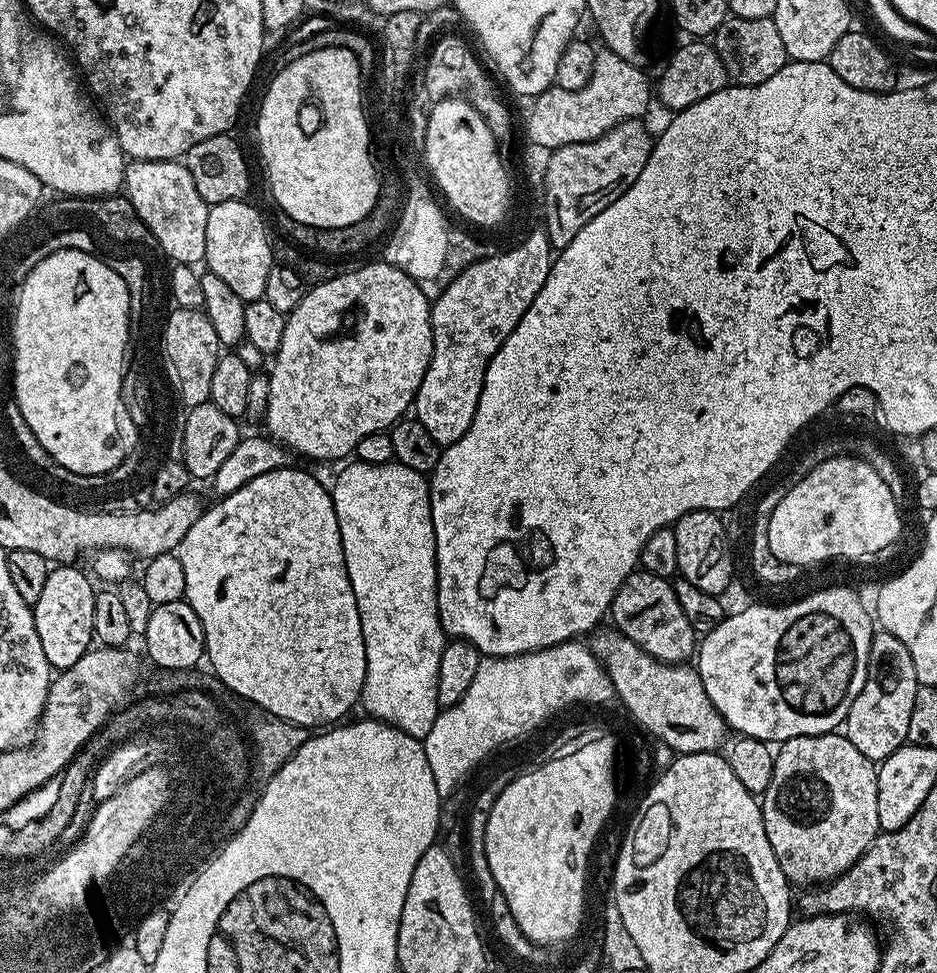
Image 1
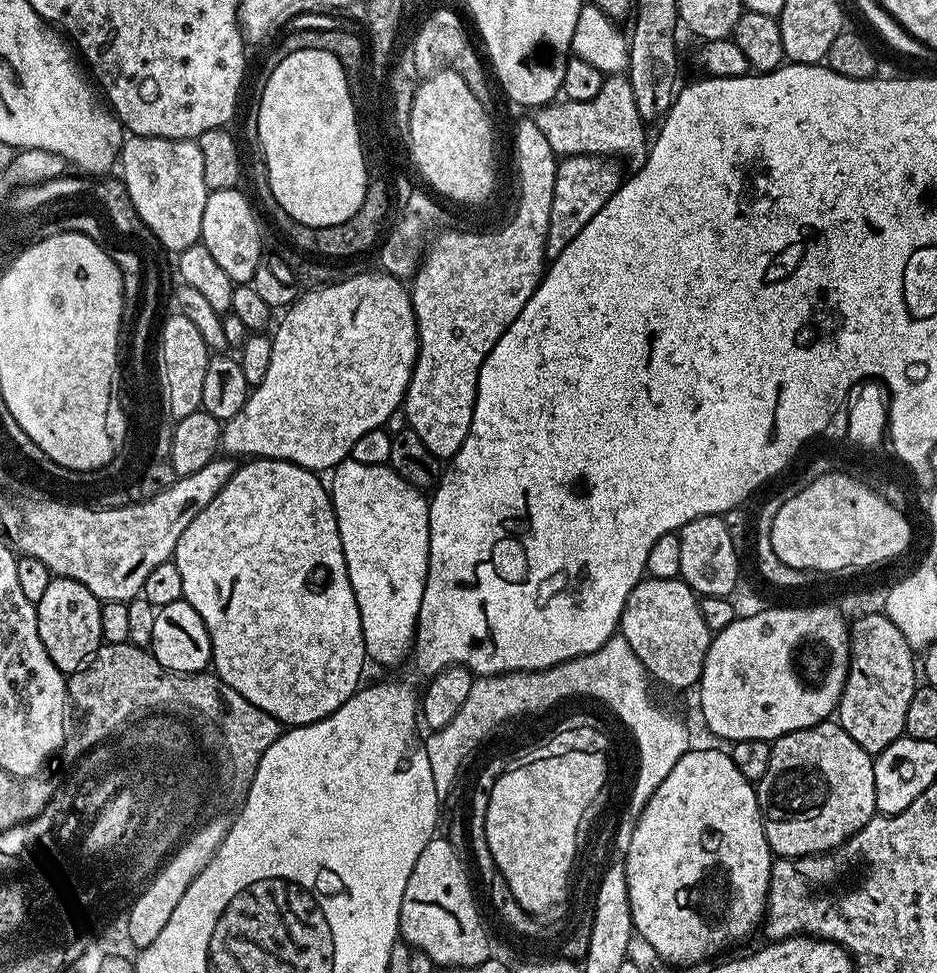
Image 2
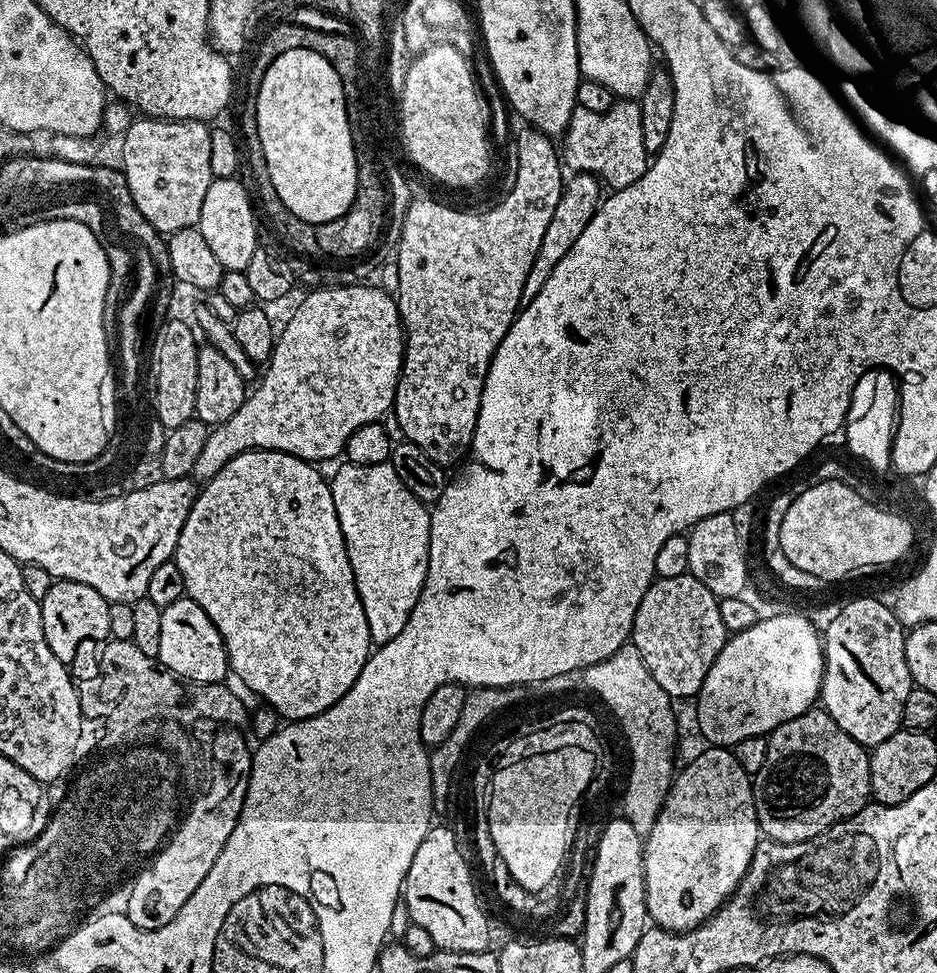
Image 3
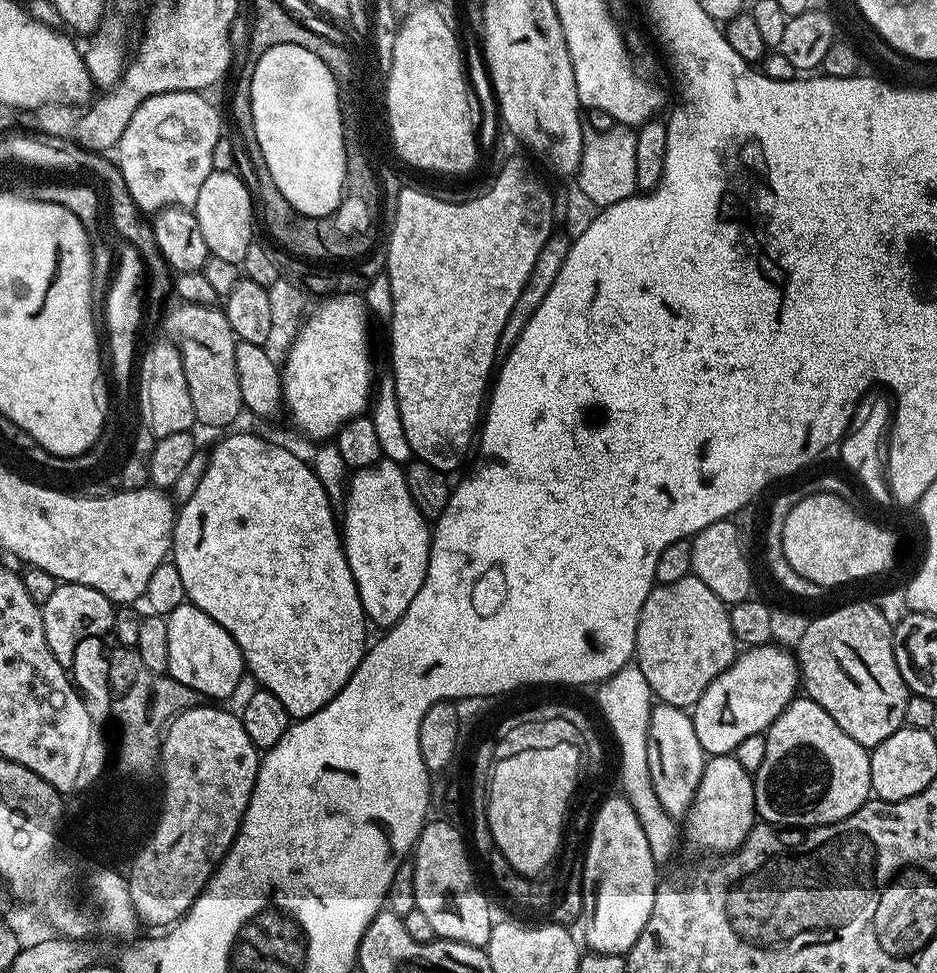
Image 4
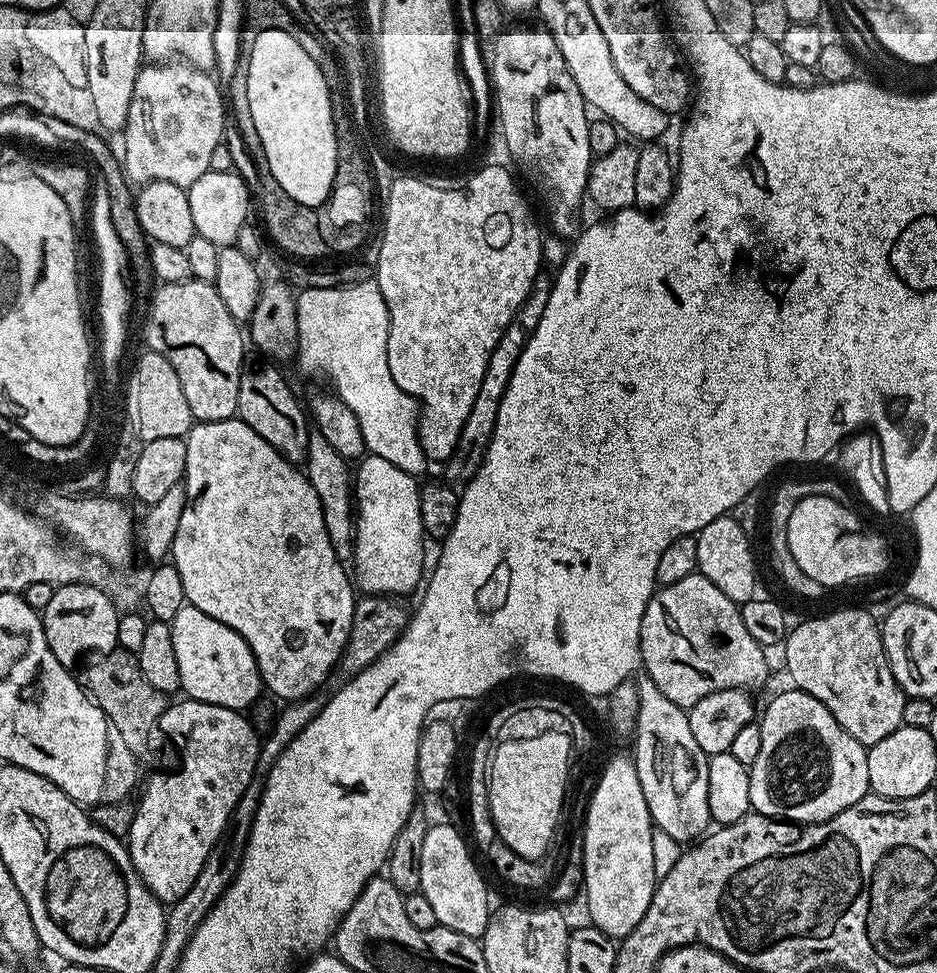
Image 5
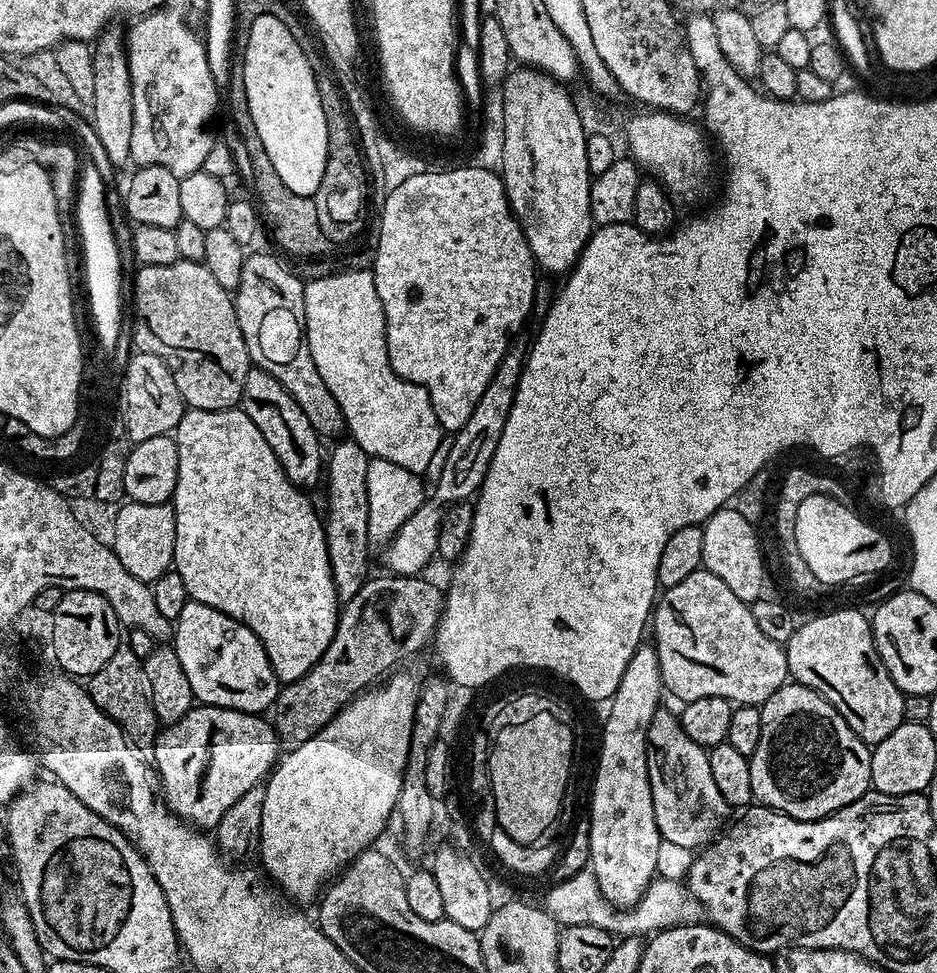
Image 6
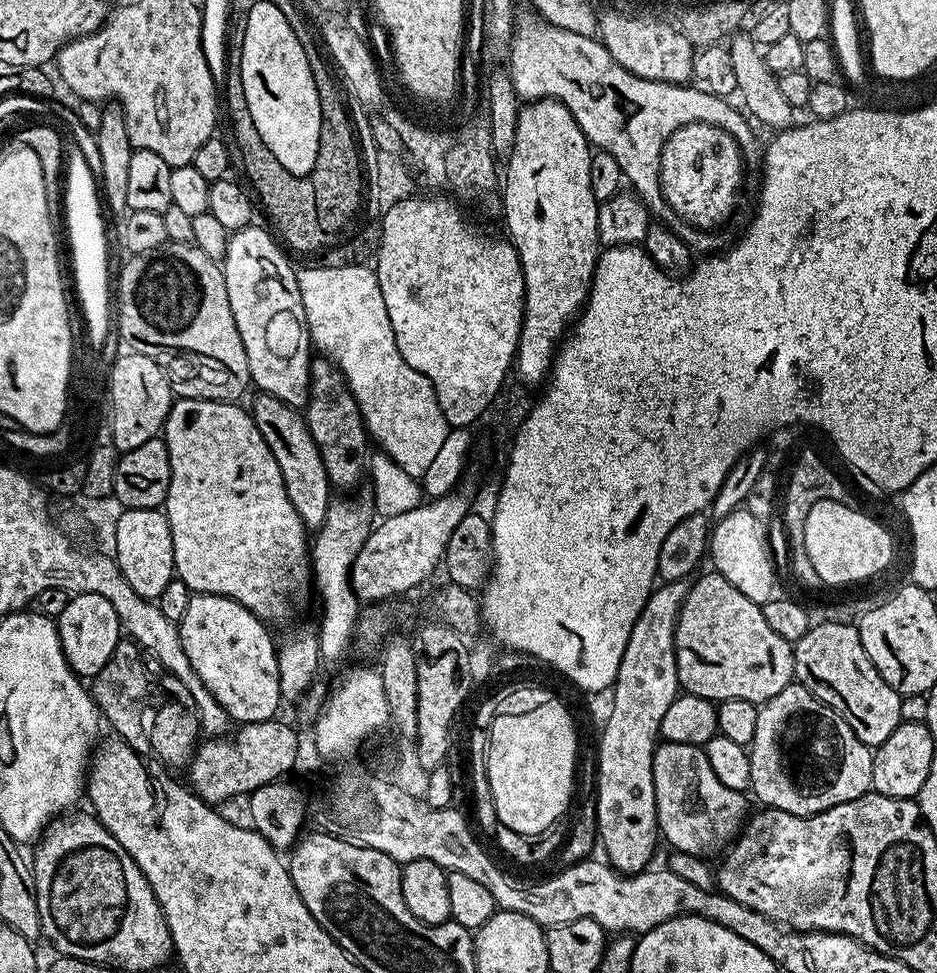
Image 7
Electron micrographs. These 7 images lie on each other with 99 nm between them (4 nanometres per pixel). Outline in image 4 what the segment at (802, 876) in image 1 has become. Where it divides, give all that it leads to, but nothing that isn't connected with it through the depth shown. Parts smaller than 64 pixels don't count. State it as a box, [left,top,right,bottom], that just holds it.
[754,700,872,830]

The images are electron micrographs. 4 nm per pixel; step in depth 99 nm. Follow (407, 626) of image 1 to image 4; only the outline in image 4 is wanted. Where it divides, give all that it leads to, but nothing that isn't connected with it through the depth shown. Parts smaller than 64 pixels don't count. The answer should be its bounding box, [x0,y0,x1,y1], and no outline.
[342,458,429,630]

